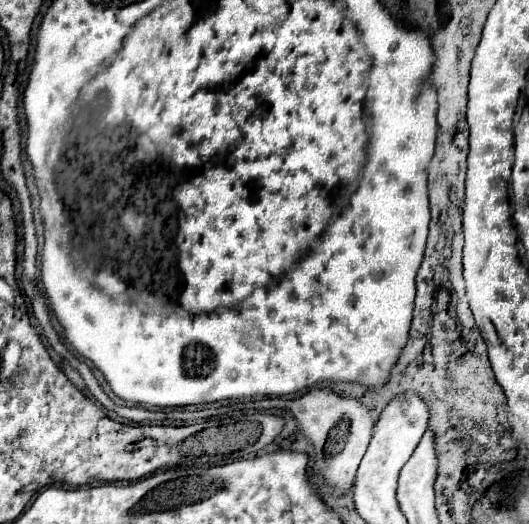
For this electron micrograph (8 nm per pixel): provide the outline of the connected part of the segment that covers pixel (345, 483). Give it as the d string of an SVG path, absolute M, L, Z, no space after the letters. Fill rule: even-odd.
M312 390L296 400L262 400L254 404L256 408L282 408L288 410L304 436L310 440L316 452L314 460L314 472L320 474L338 496L346 496L356 482L356 470L360 466L360 460L368 448L370 436L372 436L372 416L370 412L354 398L342 398L338 394L332 394L328 390Z

